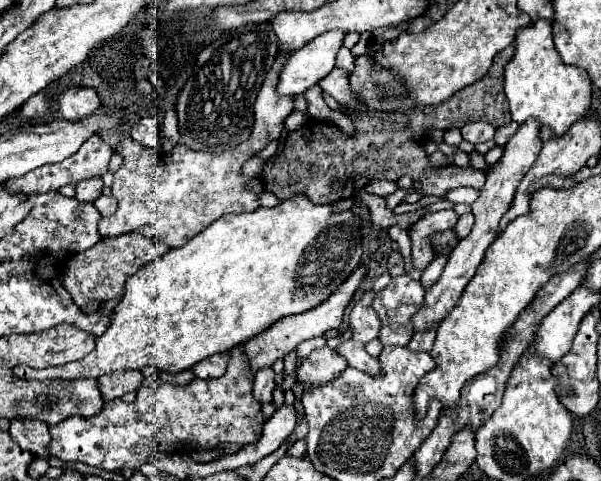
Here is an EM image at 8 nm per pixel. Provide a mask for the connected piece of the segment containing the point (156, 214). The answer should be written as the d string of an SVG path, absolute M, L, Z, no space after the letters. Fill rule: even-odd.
M284 55L276 57L260 87L254 103L254 129L250 133L250 139L230 151L212 155L204 151L194 151L186 145L176 145L172 153L162 153L130 137L118 141L114 151L124 157L122 167L114 173L112 185L112 193L118 199L118 209L114 215L102 219L102 237L118 237L136 231L146 237L164 241L170 247L182 247L196 233L214 223L220 215L260 209L260 195L246 187L248 177L242 175L242 165L250 157L260 153L262 147L266 147L270 141L280 139L284 119L294 109L292 97L278 99L274 91L284 59Z

